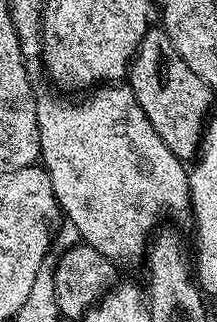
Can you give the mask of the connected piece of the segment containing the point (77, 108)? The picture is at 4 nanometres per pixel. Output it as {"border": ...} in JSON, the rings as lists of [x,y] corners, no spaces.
{"border":[[[102,84],[86,93],[82,102],[64,102],[60,93],[52,93],[37,94],[40,161],[49,171],[51,188],[55,188],[62,215],[67,222],[69,218],[84,245],[95,248],[95,252],[114,264],[133,262],[146,253],[155,231],[162,225],[161,217],[170,214],[181,222],[190,221],[186,163],[177,158],[175,152],[163,144],[159,132],[151,128],[151,120],[147,120],[143,108],[139,108],[139,100],[135,100],[135,92],[128,84]]]}

